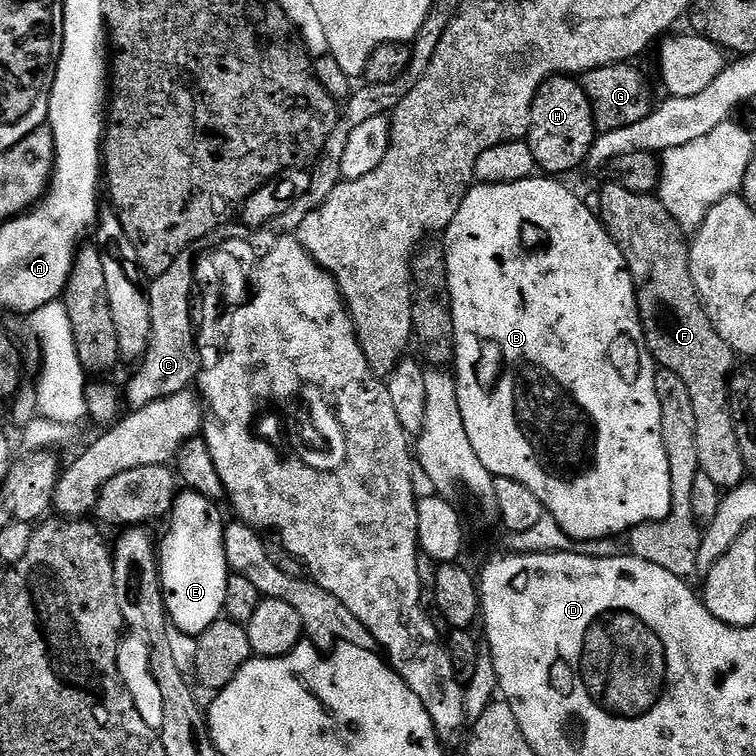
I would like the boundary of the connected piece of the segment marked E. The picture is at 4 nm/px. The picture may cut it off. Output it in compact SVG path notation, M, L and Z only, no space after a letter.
M181 491L172 504L168 533L158 544L164 608L168 611L171 627L187 636L199 638L215 620L224 616L230 569L224 549L226 519L220 507L217 501L202 494Z

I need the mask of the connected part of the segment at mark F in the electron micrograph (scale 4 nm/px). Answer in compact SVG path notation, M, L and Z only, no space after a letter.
M609 182L601 190L598 215L618 250L622 250L622 258L632 275L640 311L640 324L644 328L644 342L652 353L652 359L663 371L678 374L678 378L682 378L687 392L690 393L690 403L694 405L694 438L698 446L700 471L706 474L706 478L713 480L714 486L721 490L738 487L746 479L746 469L742 450L738 450L738 438L734 434L734 418L730 403L730 377L734 372L734 353L730 346L726 346L726 342L722 342L718 330L714 330L708 311L704 309L700 295L696 292L694 278L690 274L689 241L684 229L678 226L676 219L668 213L666 206L662 206L662 202L655 195L634 194L615 182Z

